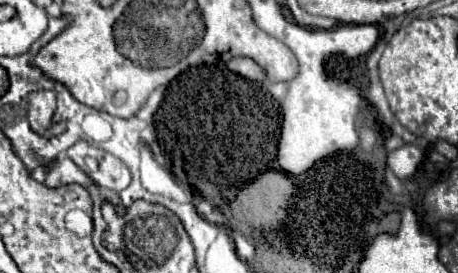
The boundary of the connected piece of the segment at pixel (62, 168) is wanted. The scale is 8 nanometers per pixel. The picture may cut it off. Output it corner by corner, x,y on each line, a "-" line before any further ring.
53,160
49,162
49,170
43,182
47,188
59,188
61,184
81,184
85,188
93,186
93,180
71,160

